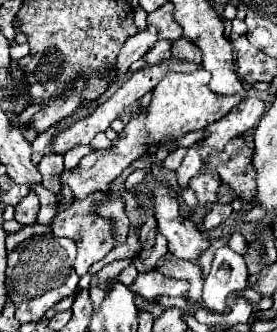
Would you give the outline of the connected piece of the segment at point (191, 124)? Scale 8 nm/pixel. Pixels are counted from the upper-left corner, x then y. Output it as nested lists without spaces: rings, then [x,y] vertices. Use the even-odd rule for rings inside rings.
[[[199,68],[191,74],[167,74],[153,90],[153,98],[147,108],[141,110],[137,118],[131,118],[125,124],[125,130],[119,138],[113,140],[113,146],[107,150],[97,150],[87,154],[81,164],[71,171],[63,171],[61,185],[67,185],[73,190],[75,200],[85,198],[93,190],[107,190],[109,184],[135,160],[147,154],[149,144],[161,144],[165,138],[177,140],[179,136],[185,136],[187,132],[195,132],[201,128],[207,128],[211,122],[217,122],[225,114],[231,112],[239,104],[239,96],[219,96],[211,94],[207,88],[209,74],[207,70]]]

